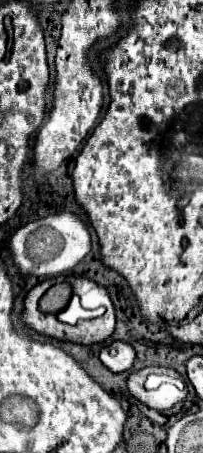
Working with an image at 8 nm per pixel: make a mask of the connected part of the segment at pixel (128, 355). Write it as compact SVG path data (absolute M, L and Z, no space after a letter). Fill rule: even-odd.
M114 341L108 347L100 351L100 361L112 371L112 373L122 373L132 367L136 359L136 351L122 341Z

